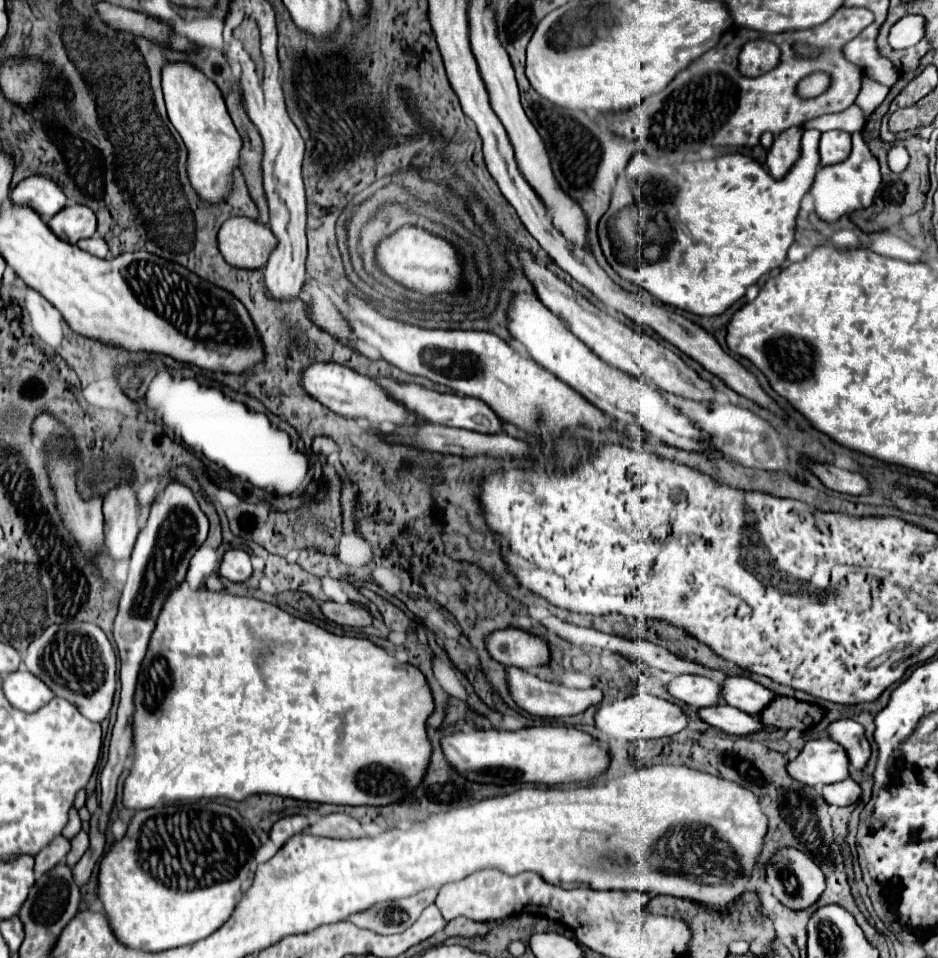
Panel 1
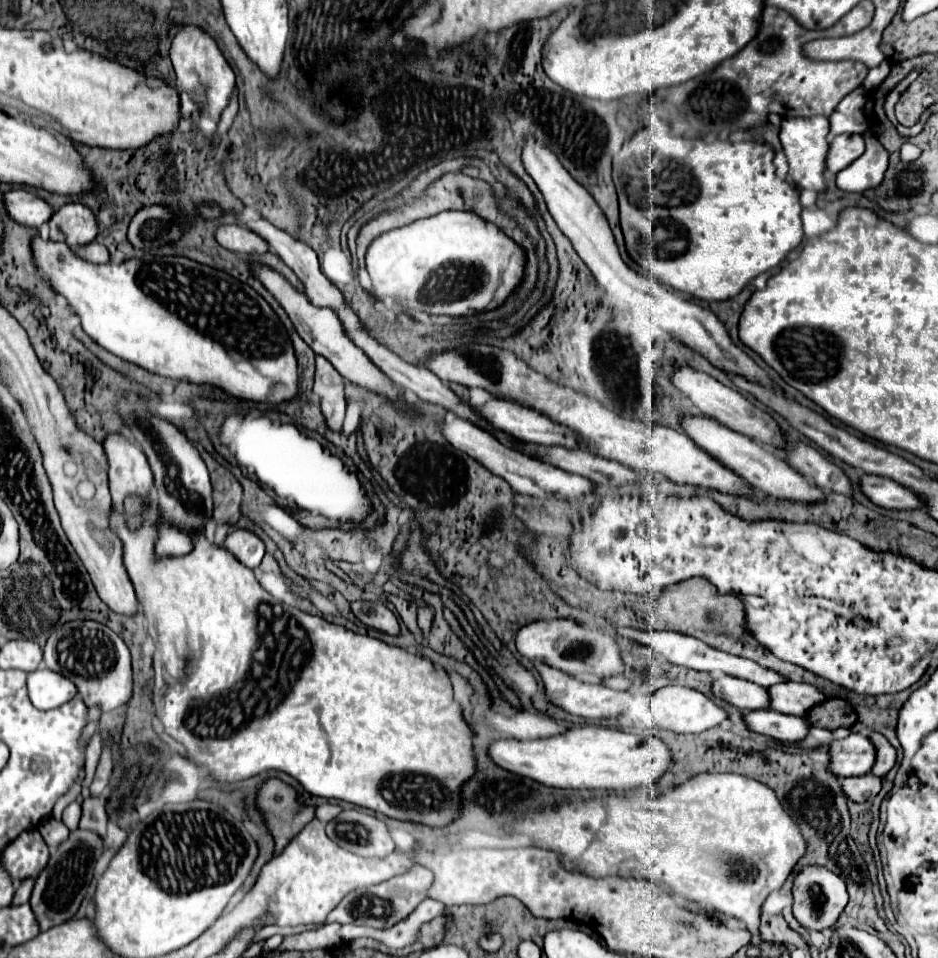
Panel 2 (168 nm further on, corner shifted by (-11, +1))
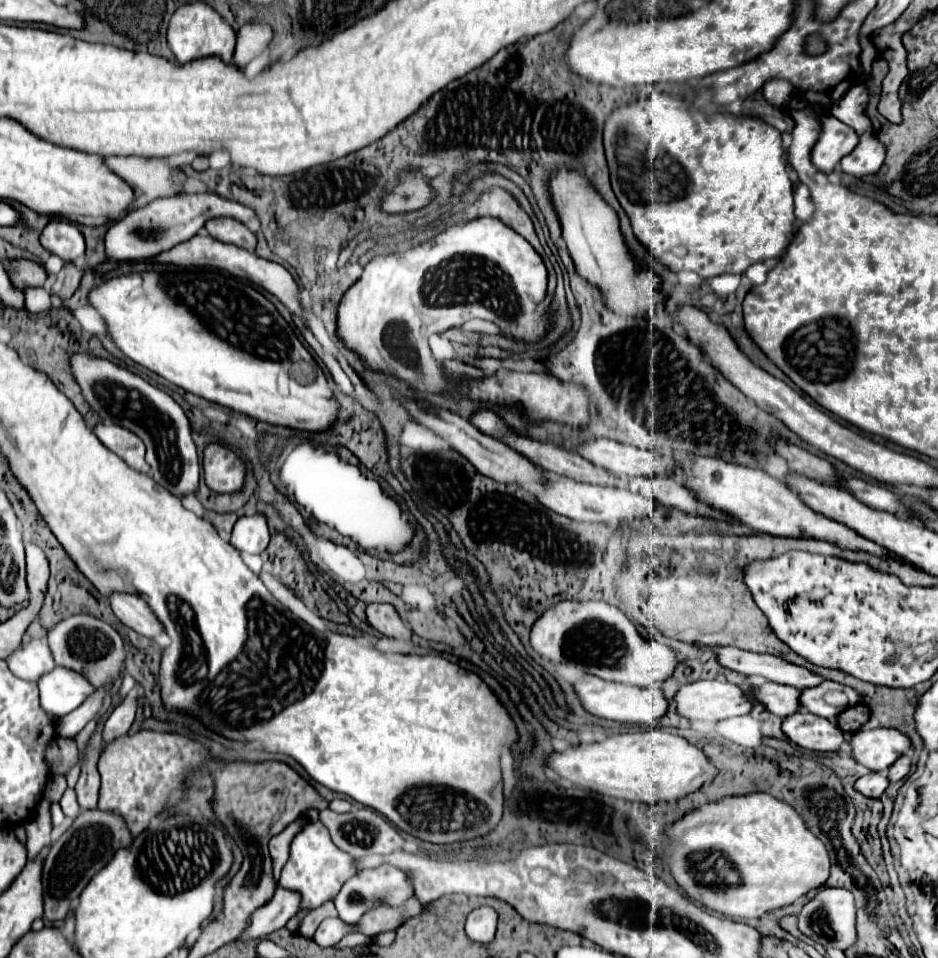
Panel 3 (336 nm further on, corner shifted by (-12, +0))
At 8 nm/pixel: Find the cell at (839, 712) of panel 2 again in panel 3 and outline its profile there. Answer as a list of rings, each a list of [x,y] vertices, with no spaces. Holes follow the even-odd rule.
[[[856,705],[838,717],[838,725],[846,733],[856,733],[868,719],[870,719],[870,709],[866,705]]]

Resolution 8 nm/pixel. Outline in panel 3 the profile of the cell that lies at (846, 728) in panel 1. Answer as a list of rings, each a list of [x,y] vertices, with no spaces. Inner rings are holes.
[[[902,755],[902,757],[890,767],[890,771],[888,771],[888,779],[890,779],[892,783],[904,779],[904,777],[910,773],[910,765],[912,765],[912,759],[910,759],[908,755]]]

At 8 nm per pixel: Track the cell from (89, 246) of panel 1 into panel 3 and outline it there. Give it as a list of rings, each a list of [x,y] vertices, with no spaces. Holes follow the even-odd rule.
[[[72,263],[64,265],[62,271],[60,271],[58,277],[56,277],[56,283],[54,283],[52,289],[50,289],[50,295],[52,295],[52,297],[58,297],[60,301],[70,299],[70,297],[74,295],[74,291],[78,289],[78,283],[80,283],[82,275],[84,275],[84,271],[78,269],[76,265],[72,265]]]

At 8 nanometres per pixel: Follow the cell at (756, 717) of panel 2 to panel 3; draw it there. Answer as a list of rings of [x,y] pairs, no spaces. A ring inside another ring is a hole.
[[[808,711],[790,715],[784,721],[782,731],[792,743],[810,751],[838,751],[846,741],[844,731],[838,727],[838,723],[812,715]]]

